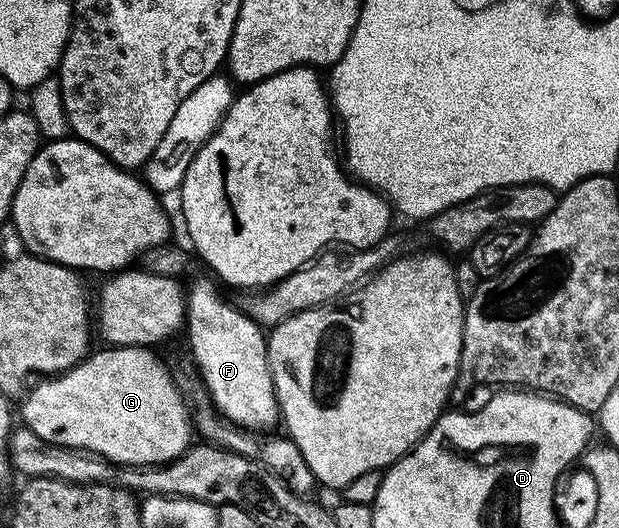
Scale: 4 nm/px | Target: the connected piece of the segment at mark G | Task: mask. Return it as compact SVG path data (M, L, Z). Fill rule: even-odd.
M114 346L103 348L97 352L89 353L88 357L80 362L79 365L65 370L62 374L45 377L32 391L27 391L28 399L24 402L24 407L18 410L18 414L24 417L23 425L27 429L38 432L42 440L53 442L55 446L68 446L71 450L87 452L97 458L102 458L106 462L111 462L121 468L143 468L146 466L167 466L175 458L180 458L187 453L194 442L194 418L190 413L190 406L184 403L184 398L180 395L180 390L176 387L176 382L172 379L172 374L168 371L168 366L160 358L155 358L151 349L143 346Z

